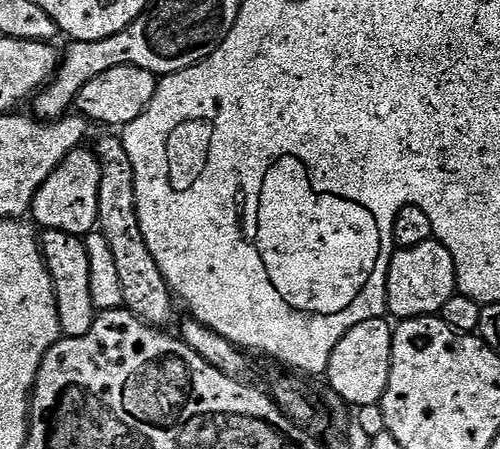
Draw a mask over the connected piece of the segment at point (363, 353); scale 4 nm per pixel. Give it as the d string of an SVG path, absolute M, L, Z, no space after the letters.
M384 317L366 319L366 323L358 323L358 327L348 329L346 335L334 347L328 360L326 380L332 388L331 392L339 397L345 406L379 405L390 379L390 363L392 362L393 326L387 325Z

